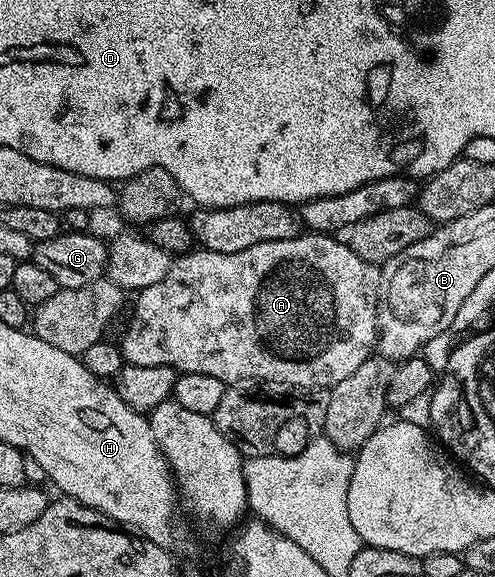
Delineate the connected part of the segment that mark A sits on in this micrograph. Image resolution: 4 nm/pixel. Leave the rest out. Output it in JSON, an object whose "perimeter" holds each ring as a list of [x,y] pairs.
{"perimeter":[[[301,232],[295,238],[286,240],[270,240],[266,244],[254,244],[254,248],[242,248],[242,252],[227,254],[226,252],[210,252],[203,248],[177,257],[173,261],[170,272],[158,284],[150,284],[150,288],[139,291],[135,295],[136,307],[132,310],[132,319],[128,322],[128,331],[118,345],[125,363],[130,366],[169,366],[180,374],[202,372],[202,376],[214,376],[226,384],[233,382],[270,382],[283,384],[298,390],[319,390],[331,388],[338,380],[346,380],[357,368],[366,364],[376,350],[376,339],[380,337],[378,328],[378,296],[380,295],[381,267],[374,262],[362,260],[358,252],[348,247],[347,241],[330,234],[314,234]]]}

